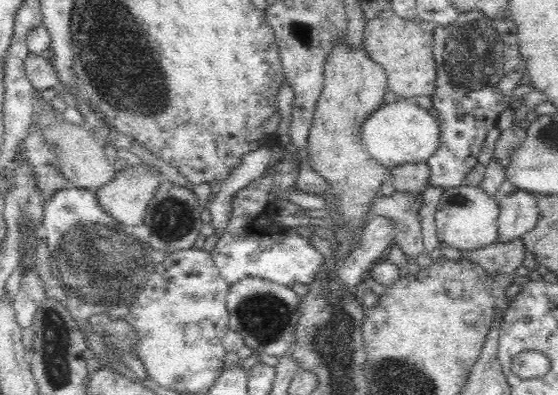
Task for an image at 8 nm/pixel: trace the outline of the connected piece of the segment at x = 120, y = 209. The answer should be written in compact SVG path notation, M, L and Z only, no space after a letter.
M142 162L133 166L120 167L116 177L95 194L104 212L124 228L132 229L143 224L147 205L152 201L156 191L159 191L163 182L164 179L156 167Z

